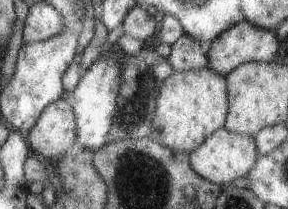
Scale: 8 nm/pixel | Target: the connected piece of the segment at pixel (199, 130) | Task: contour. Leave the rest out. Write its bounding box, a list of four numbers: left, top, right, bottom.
[148,67,228,152]

